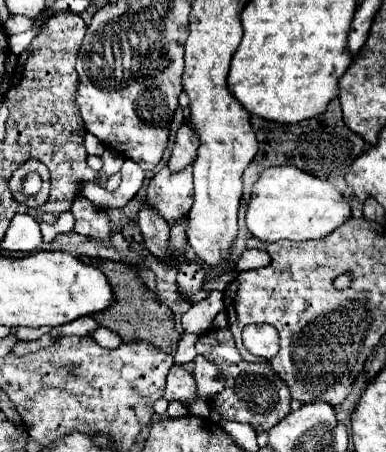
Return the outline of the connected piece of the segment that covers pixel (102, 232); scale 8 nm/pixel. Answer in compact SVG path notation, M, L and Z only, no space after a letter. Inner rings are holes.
M78 195L72 203L72 215L76 219L74 231L92 237L92 239L108 239L110 237L110 217L108 211L96 209L86 197Z

